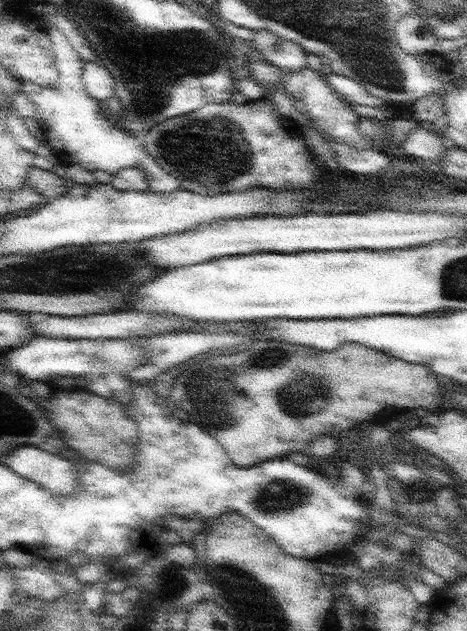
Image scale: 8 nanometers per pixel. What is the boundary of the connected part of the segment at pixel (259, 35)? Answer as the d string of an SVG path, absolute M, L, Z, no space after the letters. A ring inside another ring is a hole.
M269 30L257 31L254 36L259 54L273 66L279 66L281 70L287 70L287 72L299 72L307 66L308 54L305 54L305 50L299 44L287 38L275 36Z

